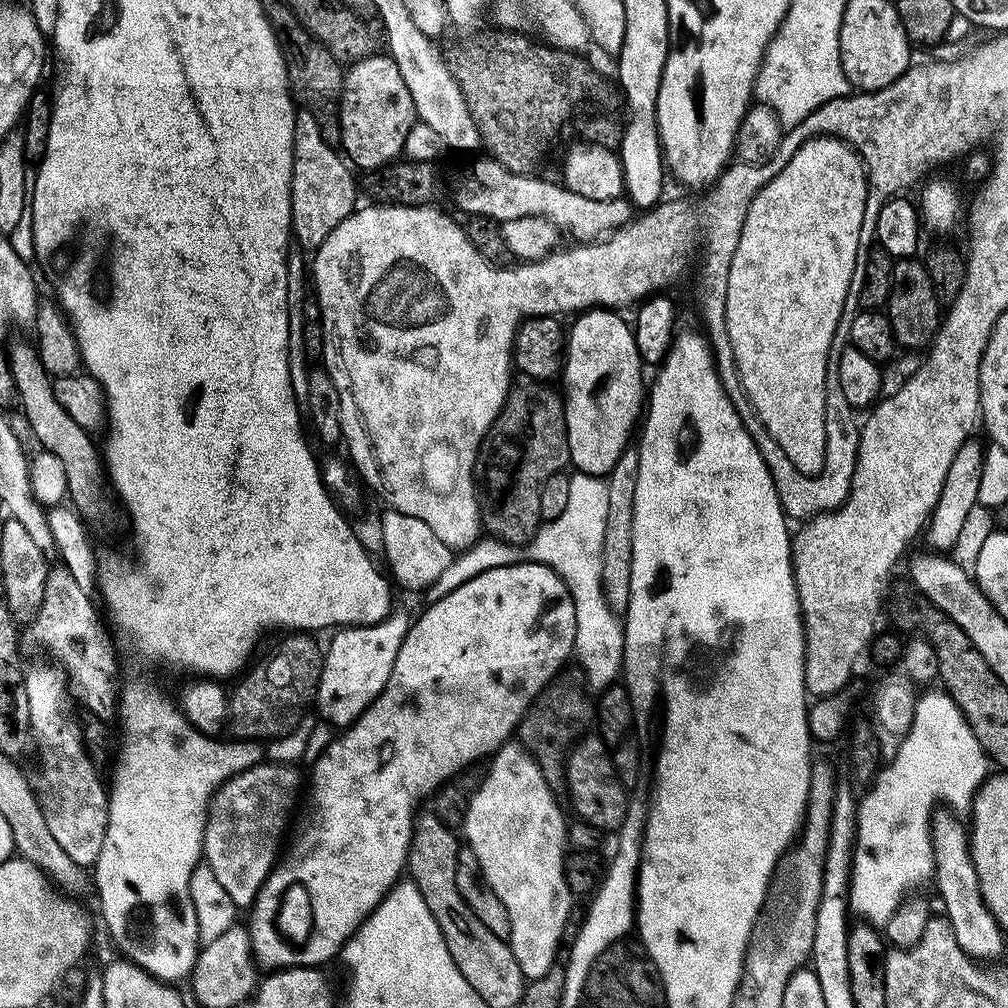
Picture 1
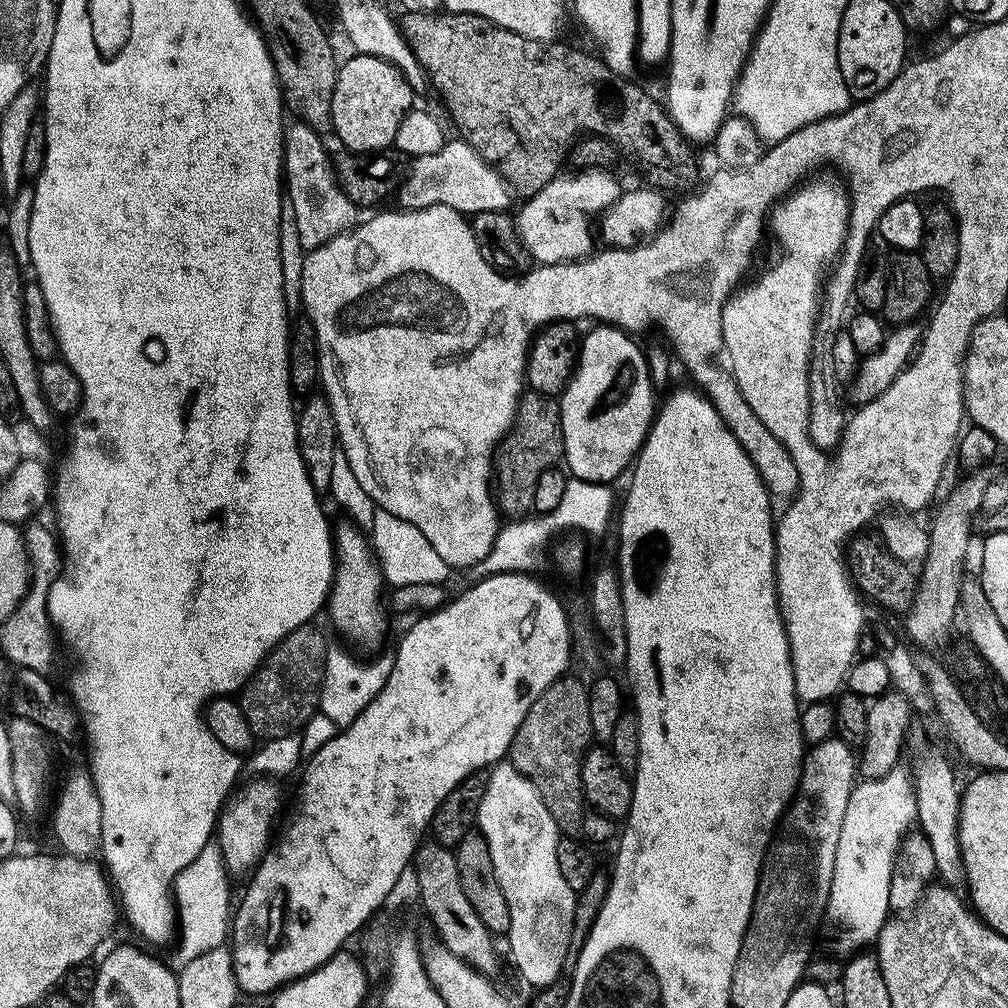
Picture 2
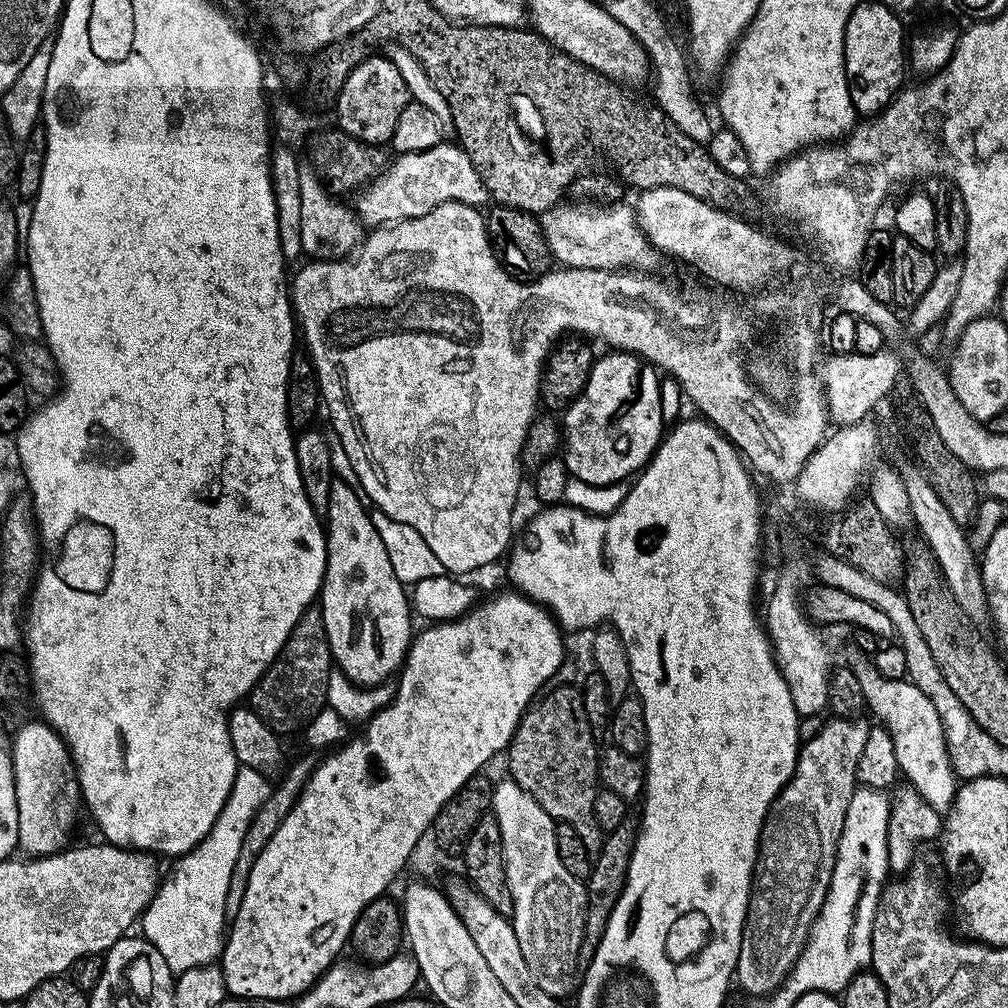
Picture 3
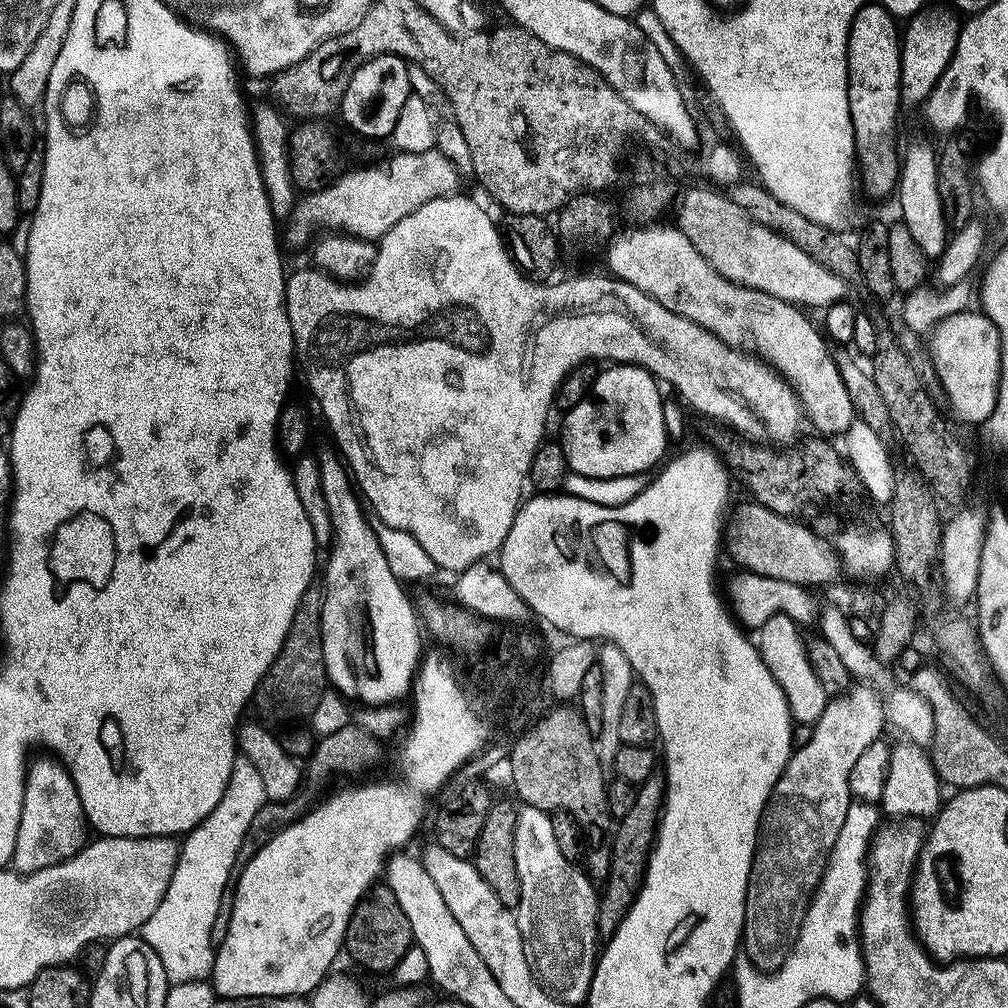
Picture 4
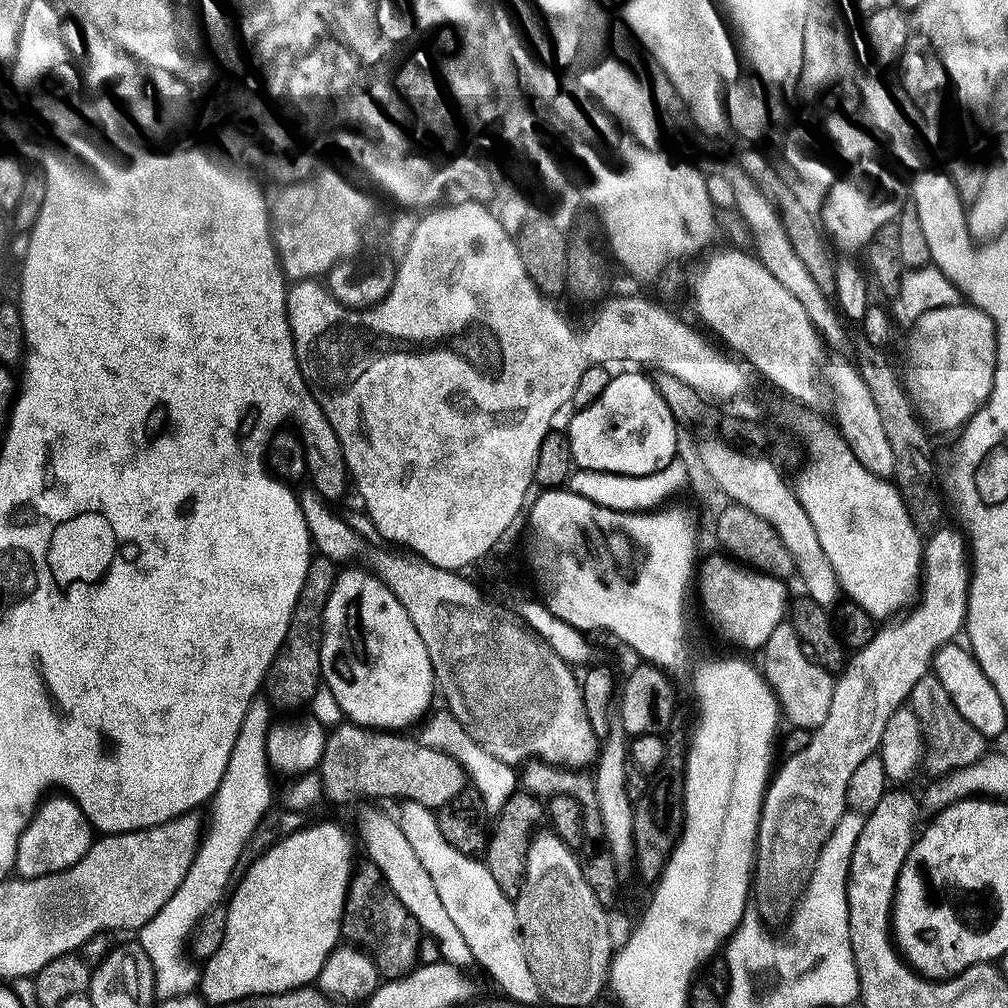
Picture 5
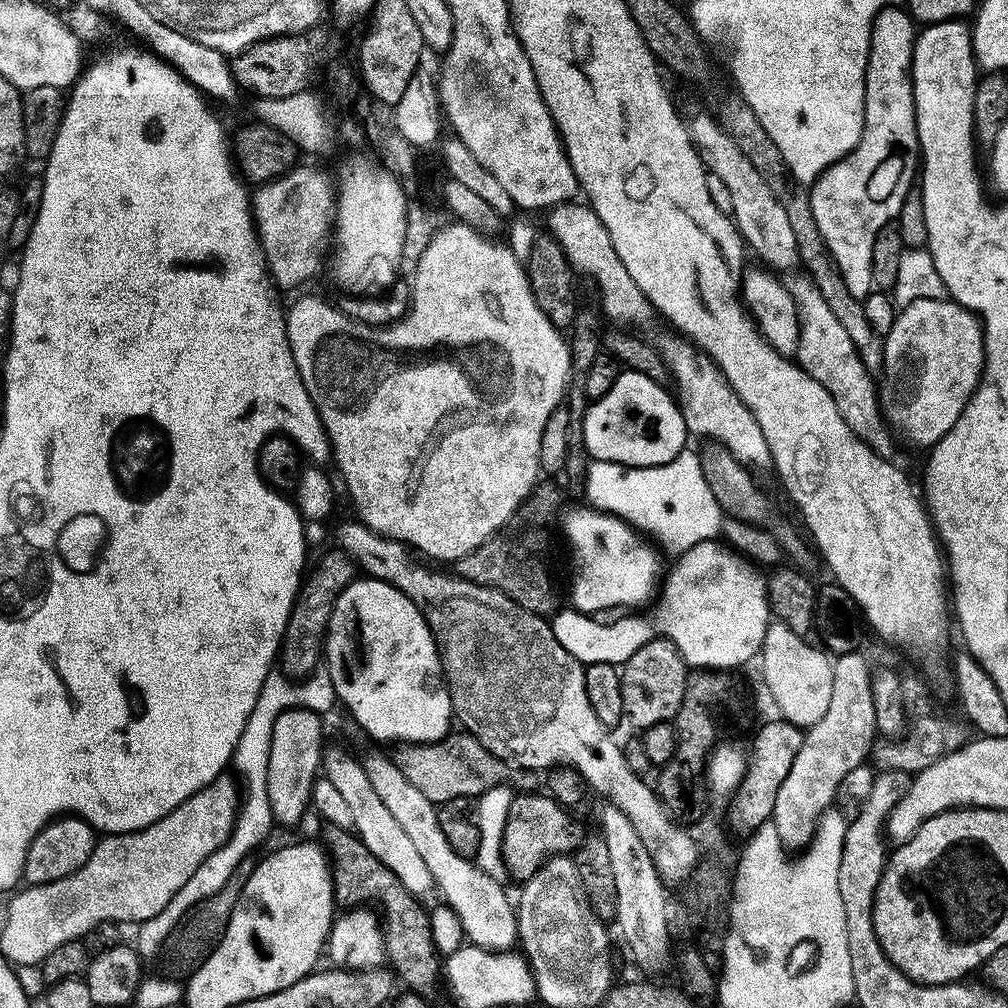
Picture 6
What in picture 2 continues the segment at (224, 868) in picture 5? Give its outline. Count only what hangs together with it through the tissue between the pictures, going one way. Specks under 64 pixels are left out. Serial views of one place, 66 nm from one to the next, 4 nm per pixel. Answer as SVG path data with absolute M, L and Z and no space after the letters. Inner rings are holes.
M200 860L190 862L176 876L174 881L174 903L178 909L178 941L176 956L180 962L187 962L198 958L201 952L207 952L210 948L219 948L230 936L230 904L228 908L228 888L230 883L225 869L219 863L208 865Z

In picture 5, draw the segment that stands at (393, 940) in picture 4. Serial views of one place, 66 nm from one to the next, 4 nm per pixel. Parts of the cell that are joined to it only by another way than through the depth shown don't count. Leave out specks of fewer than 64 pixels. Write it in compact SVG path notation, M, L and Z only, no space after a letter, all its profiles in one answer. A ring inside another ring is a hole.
M371 862L357 867L348 884L348 897L344 900L342 932L349 936L357 949L363 950L376 963L384 980L397 980L417 967L419 942L422 937L420 923L402 906L394 890L386 882L384 872Z

